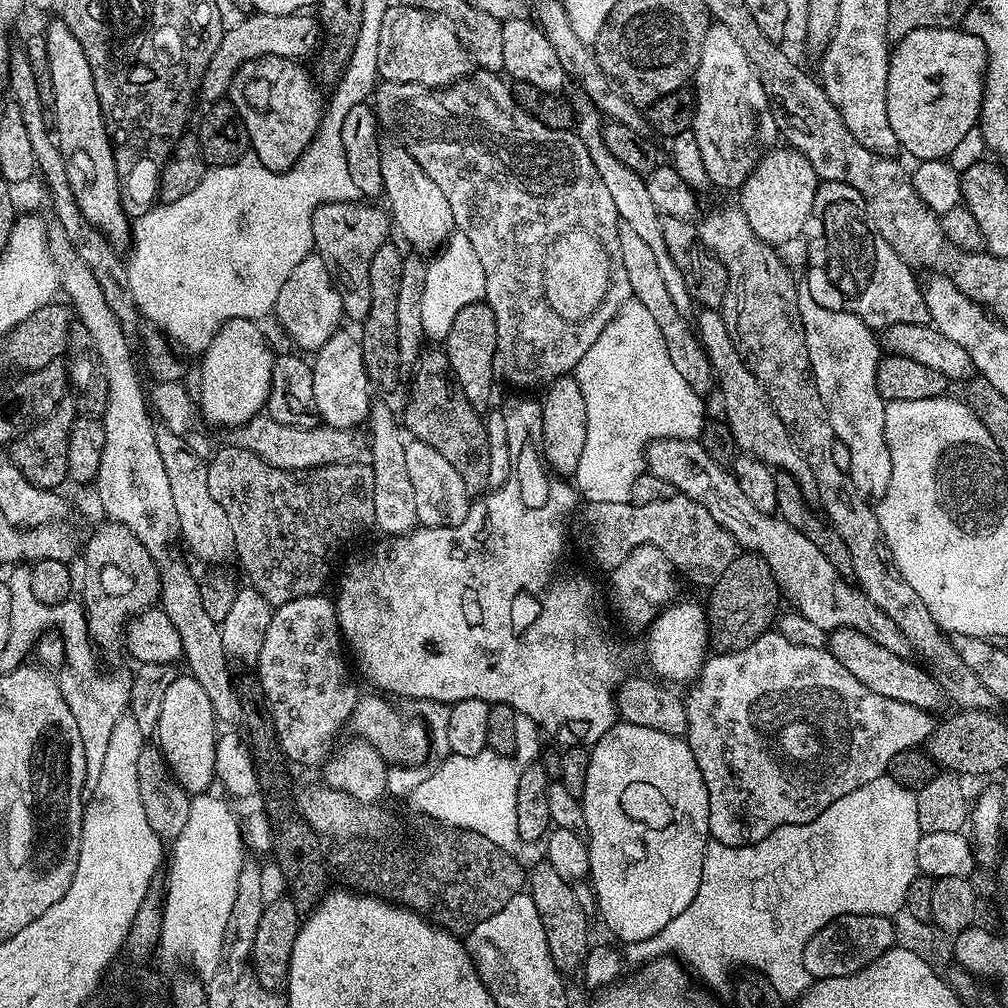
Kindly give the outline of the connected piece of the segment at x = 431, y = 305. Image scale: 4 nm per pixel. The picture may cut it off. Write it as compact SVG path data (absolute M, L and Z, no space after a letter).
M453 231L427 265L426 286L422 289L422 330L429 341L443 342L448 339L458 310L484 300L486 274L482 274L482 262L470 238L458 231Z

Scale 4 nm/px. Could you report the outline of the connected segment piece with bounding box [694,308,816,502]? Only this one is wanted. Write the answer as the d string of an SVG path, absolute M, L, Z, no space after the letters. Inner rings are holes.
M700 308L695 313L694 331L700 340L700 347L708 355L712 367L715 387L720 388L720 396L724 399L723 419L734 434L736 447L745 456L753 456L767 464L773 470L788 472L798 482L802 494L808 501L816 500L816 483L810 466L806 466L806 458L792 441L792 436L786 430L782 418L774 410L766 390L754 378L754 374L746 366L742 354L730 342L730 330L726 330L723 315L714 308ZM697 315L697 316L696 316Z

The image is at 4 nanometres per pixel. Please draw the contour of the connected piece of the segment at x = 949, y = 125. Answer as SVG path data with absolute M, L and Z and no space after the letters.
M923 28L922 30L910 30L910 34L899 37L895 41L888 58L888 73L886 74L886 113L889 118L889 126L894 132L899 147L913 156L913 161L921 160L943 160L951 157L951 152L967 138L973 135L980 118L980 107L984 101L984 72L988 68L988 51L986 46L977 36L967 30L954 28Z

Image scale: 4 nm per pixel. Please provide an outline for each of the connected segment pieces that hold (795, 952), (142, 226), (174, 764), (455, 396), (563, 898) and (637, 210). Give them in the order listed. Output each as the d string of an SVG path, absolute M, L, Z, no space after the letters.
M908 748L902 754L894 754L894 758L888 763L887 774L874 778L874 782L866 782L866 786L858 786L858 790L850 790L850 794L832 801L809 824L783 824L781 828L774 829L765 840L760 840L756 844L747 844L741 848L731 848L725 844L709 842L706 846L706 854L702 858L702 880L698 882L698 892L694 894L690 906L686 906L686 910L682 914L678 914L678 918L674 918L674 922L670 922L670 926L663 928L654 938L631 945L626 952L627 959L629 956L632 960L647 962L671 954L683 961L689 969L692 967L712 988L720 988L724 983L727 985L733 975L732 967L735 964L744 964L740 966L754 972L761 972L766 978L770 978L778 990L781 1001L795 1002L814 982L814 978L804 965L804 955L806 954L806 942L810 942L810 938L814 934L818 934L818 930L822 930L822 926L826 926L831 920L836 920L840 916L849 916L850 914L892 918L895 917L896 911L901 911L904 908L906 890L910 890L910 882L914 882L914 878L918 874L916 847L922 835L918 826L918 802L916 801L916 792L913 790L919 790L922 786L926 786L926 782L930 782L937 775L938 766L929 758L927 751L920 748Z
M329 103L324 109L324 115L320 118L320 130L310 142L310 146L298 158L293 168L287 168L284 172L271 172L255 154L249 154L238 158L238 162L226 166L212 166L205 171L202 182L190 190L190 194L182 194L169 204L160 202L149 212L135 217L132 224L130 237L130 251L126 256L128 269L128 285L132 296L136 300L136 306L140 309L140 315L149 325L155 326L168 337L173 345L185 348L188 352L203 353L204 347L214 338L214 334L220 329L220 325L234 318L246 318L247 320L263 321L263 316L273 311L276 307L276 295L282 290L286 278L294 274L294 266L302 262L312 251L312 218L321 204L333 204L334 202L349 203L353 199L354 189L348 177L346 166L346 150L342 150L342 118L344 108L341 105Z
M178 674L166 689L154 743L162 750L172 777L190 794L207 793L216 780L214 750L217 735L218 721L206 690L202 690L190 674Z
M425 347L414 371L412 385L408 388L408 401L404 404L404 416L402 412L403 427L409 433L412 431L415 439L426 442L426 446L434 446L434 450L438 450L438 454L458 470L462 486L466 486L468 493L483 493L490 478L490 448L484 420L466 394L462 394L448 367L448 356L443 347Z
M540 860L534 868L530 868L527 877L529 896L534 898L538 918L541 919L542 930L545 931L546 944L550 948L551 958L562 974L576 971L583 965L588 956L590 939L588 940L588 912L575 896L573 885L555 873L547 860Z
M576 94L576 97L571 97L570 103L574 117L574 131L586 146L595 168L598 169L598 174L608 189L610 199L614 202L614 210L618 210L622 223L630 226L630 230L634 230L638 234L638 238L642 238L642 242L646 242L646 246L650 246L650 251L654 253L654 259L658 262L658 274L662 274L662 283L666 286L667 293L670 294L674 306L678 306L678 314L687 317L693 311L694 301L688 293L688 283L684 278L684 272L677 267L674 260L670 258L669 251L666 250L666 242L663 241L660 230L661 215L658 210L654 210L654 202L650 202L647 179L641 173L622 166L622 162L618 162L618 158L614 158L614 154L610 154L610 150L606 150L604 145L606 120L589 96Z

